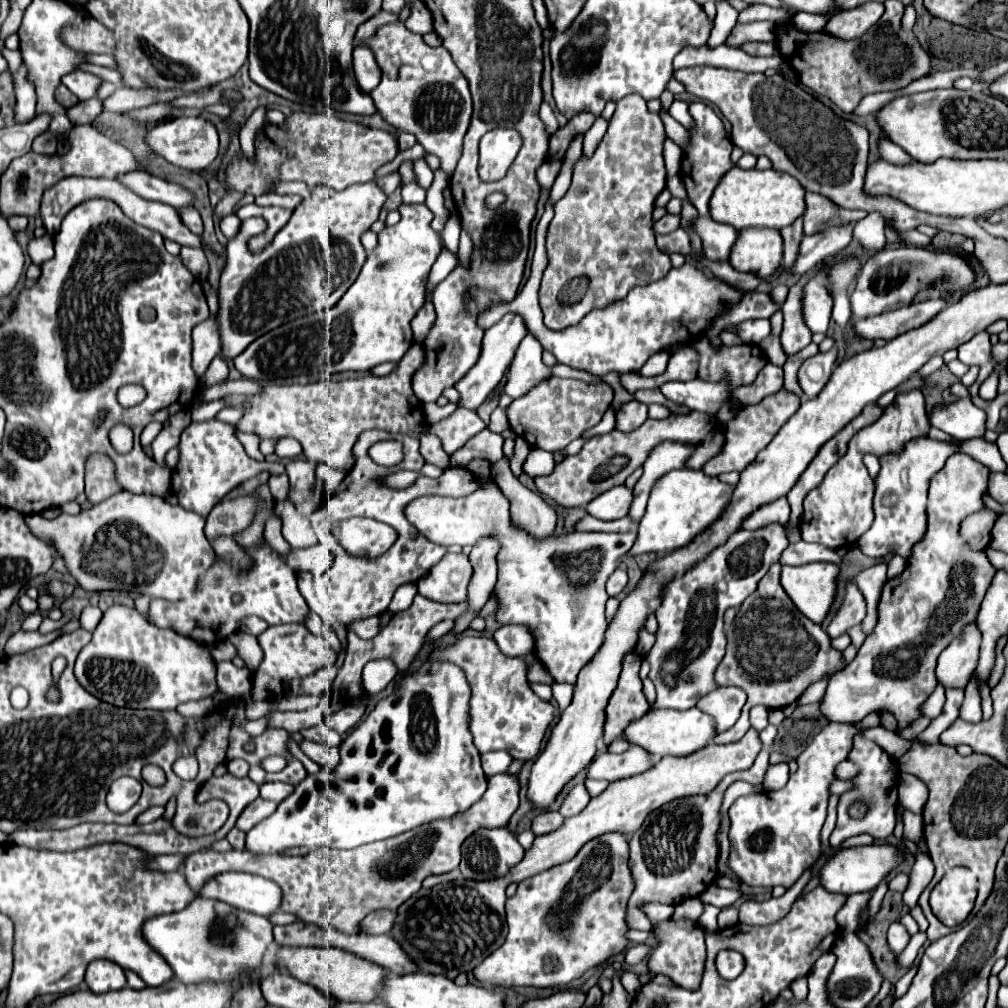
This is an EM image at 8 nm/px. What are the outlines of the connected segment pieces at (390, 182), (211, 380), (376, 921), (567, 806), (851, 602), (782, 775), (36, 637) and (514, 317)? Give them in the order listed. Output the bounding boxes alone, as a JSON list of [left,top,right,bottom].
[[378,172,400,196],[201,355,228,388],[360,910,396,934],[560,784,590,818],[826,582,866,638],[764,764,788,790],[6,630,58,656],[456,314,528,411]]

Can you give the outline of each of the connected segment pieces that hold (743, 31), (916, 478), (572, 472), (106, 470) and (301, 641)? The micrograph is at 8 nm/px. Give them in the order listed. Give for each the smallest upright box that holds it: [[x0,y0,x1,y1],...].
[[726,22,774,48],[856,436,1006,560],[534,412,712,508],[86,454,122,504],[250,624,324,700]]

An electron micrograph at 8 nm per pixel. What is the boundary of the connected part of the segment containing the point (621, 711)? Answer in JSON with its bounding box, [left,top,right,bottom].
[604,654,650,744]

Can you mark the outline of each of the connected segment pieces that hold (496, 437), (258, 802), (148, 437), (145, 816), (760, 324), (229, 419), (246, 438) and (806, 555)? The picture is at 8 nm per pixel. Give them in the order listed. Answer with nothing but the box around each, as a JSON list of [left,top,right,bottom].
[[450,428,504,466],[236,798,276,832],[140,422,162,446],[136,806,164,824],[738,320,770,344],[216,407,246,425],[236,432,264,462],[780,540,840,566]]

